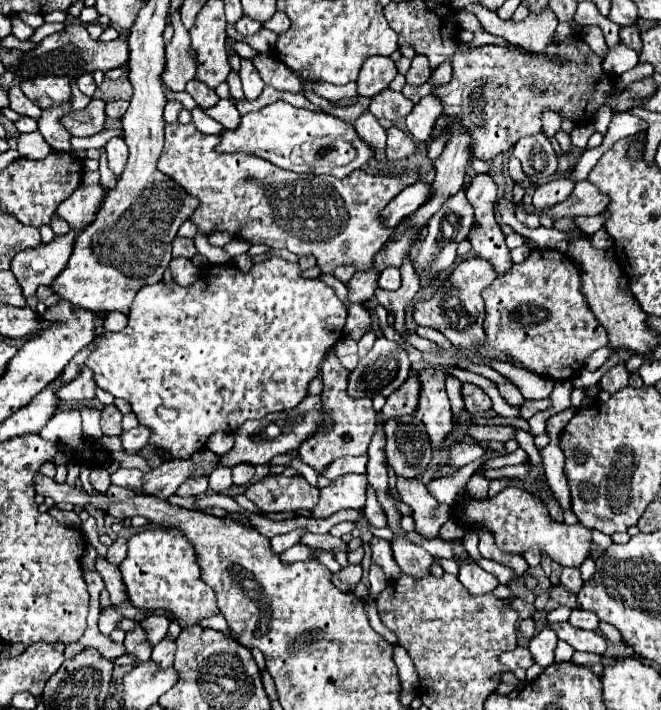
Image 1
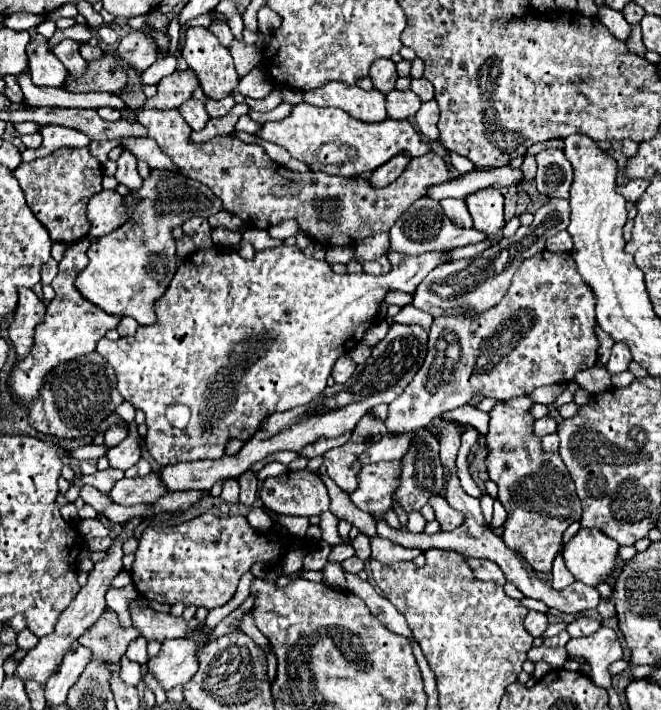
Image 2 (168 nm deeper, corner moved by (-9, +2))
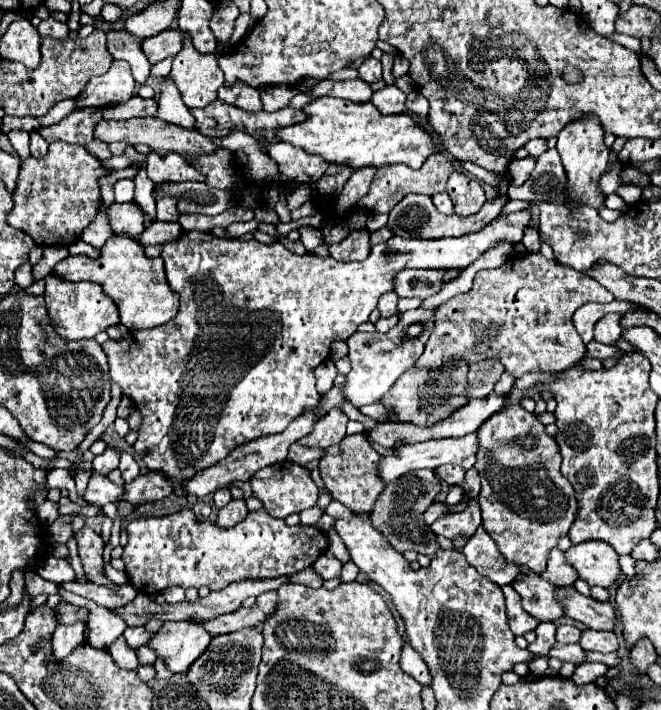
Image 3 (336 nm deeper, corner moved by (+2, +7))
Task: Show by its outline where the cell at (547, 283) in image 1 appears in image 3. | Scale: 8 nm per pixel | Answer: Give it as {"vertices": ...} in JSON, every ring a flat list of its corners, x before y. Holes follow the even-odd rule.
{"vertices":[[541,253,515,257,503,263,497,269,479,271,475,275,475,285,469,293,457,295,437,307,435,311,435,329,427,341,425,353,417,359,417,367,441,367,451,359,465,359,467,363,483,361,483,359,499,359,507,373,515,379,523,377,525,373,537,373,537,371,563,371,571,367,573,363,581,361,585,357,585,343,581,341,577,329,573,327,573,313,589,303,611,303,615,297,599,285,595,279,587,277,581,271,575,271,571,267,565,267,561,263,545,259]]}

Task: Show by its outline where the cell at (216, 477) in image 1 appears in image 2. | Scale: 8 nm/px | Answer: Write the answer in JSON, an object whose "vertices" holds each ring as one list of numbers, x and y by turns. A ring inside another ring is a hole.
{"vertices":[[234,478,224,480,220,496,224,502,238,502,238,480,234,480]]}

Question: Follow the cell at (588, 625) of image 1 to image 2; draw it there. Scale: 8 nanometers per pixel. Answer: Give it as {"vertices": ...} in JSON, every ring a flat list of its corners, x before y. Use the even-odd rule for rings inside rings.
{"vertices":[[578,614,574,618,574,622,568,624,568,634,570,636,588,636,588,634,594,634,600,626,602,626,600,620,584,616,584,614]]}

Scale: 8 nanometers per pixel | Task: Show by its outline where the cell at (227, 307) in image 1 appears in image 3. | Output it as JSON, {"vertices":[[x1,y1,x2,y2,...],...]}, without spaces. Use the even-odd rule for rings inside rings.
{"vertices":[[515,211,509,213,505,217,493,219,489,225,485,225,483,229,479,229,477,233,467,233,461,237,449,237,449,239,431,239,431,241,423,241,423,239,403,239,403,237,393,237,387,243,379,243,371,247,371,253,365,261,353,261,353,263,339,263,333,261,331,257,321,259,321,257,313,257,313,255,295,255,289,249,285,249,279,241,275,245,263,245,257,239,251,241,241,241,241,239,217,239,211,233,205,231,183,231,179,239,165,243,163,251,161,251,161,259,165,263,165,273,167,273,167,281,171,285,173,291,177,291,181,295,181,307,175,319,171,319,167,325,155,327,155,329,143,329,143,331,131,331,125,339,121,341,113,341,109,339,107,343,103,343,105,353,109,355,109,367,111,367,111,379,115,383,121,385,121,391,125,395,129,395,137,409,143,415,143,423,139,427,139,439,133,445,137,455,145,461,145,465,149,467,149,471,159,471,165,473,165,477,169,477,169,481,173,481,173,493,177,497,185,497,185,483,189,479,193,479,197,473,217,465,219,461,223,461,233,449,255,441,259,437,271,435,271,433,281,433,295,417,299,417,303,411,311,409,317,405,319,401,319,393,315,389,315,367,321,365,331,351,331,343,341,339,347,341,361,323,369,321,371,311,377,307,379,297,385,291,393,289,393,277,403,271,403,269,465,269,469,267,473,261,477,261,485,251,489,251,491,247,495,247,499,241,505,241,509,245,517,245,521,243,525,229,531,227,531,213,529,211]]}

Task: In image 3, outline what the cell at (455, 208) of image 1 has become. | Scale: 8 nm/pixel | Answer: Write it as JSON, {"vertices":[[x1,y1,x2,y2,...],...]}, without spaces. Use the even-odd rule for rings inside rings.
{"vertices":[[437,193,437,195,433,195,431,199,433,199,433,205,437,207,439,213,443,213,443,215,453,215,453,203,451,203,451,199,449,199,447,193]]}

